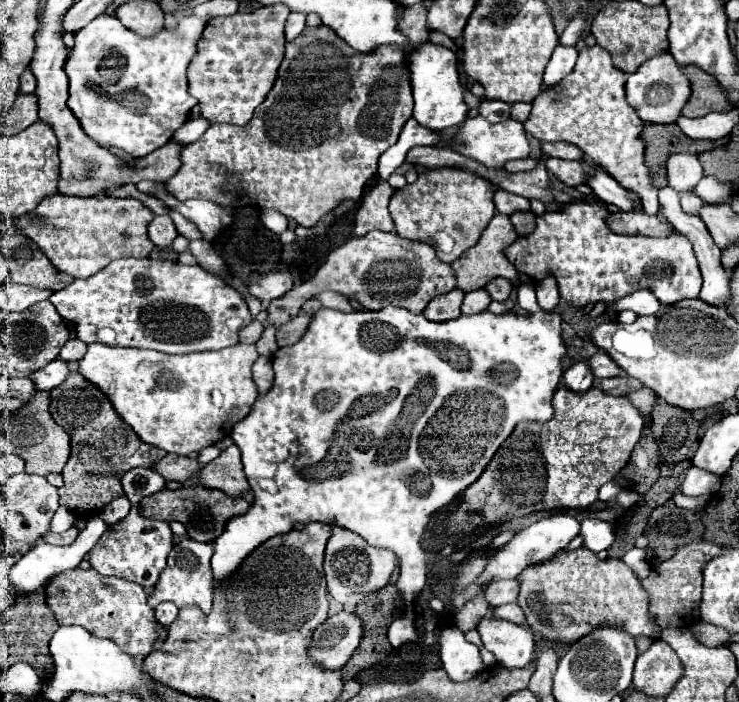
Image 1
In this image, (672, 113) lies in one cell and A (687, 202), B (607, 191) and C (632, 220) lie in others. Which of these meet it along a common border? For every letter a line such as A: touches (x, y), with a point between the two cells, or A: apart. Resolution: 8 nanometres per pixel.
A: apart
B: apart
C: apart

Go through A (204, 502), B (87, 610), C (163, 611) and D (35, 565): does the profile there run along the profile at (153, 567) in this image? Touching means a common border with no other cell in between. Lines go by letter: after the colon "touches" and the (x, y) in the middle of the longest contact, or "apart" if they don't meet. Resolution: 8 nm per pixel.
A: touches (150, 518)
B: touches (120, 578)
C: apart
D: touches (100, 538)

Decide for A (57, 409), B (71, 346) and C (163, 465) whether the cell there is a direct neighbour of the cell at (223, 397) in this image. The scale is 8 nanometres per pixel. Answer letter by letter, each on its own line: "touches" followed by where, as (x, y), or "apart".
A: touches (117, 412)
B: touches (84, 354)
C: touches (181, 454)

